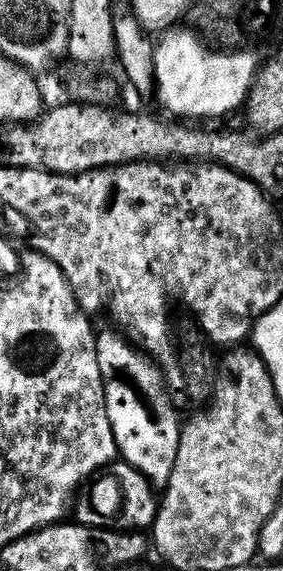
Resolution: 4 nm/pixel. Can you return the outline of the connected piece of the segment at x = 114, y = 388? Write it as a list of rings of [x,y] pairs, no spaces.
[[[105,329],[98,330],[95,335],[96,358],[100,375],[105,380],[105,406],[112,434],[124,461],[142,472],[152,486],[163,487],[170,479],[180,437],[181,423],[177,421],[174,398],[160,366],[117,333]]]

